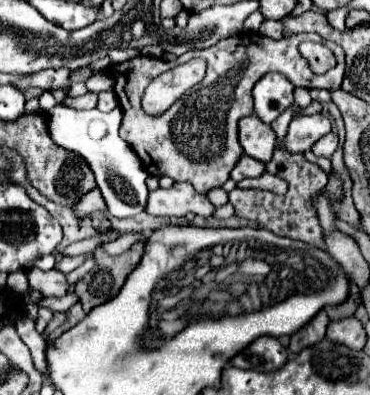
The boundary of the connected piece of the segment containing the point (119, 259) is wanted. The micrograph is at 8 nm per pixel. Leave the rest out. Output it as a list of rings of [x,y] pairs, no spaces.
[[[134,242],[130,250],[120,256],[110,256],[102,246],[94,250],[96,272],[88,272],[76,286],[74,292],[80,298],[84,312],[90,312],[94,306],[104,304],[114,298],[122,288],[126,276],[136,268],[144,252],[144,242]]]

